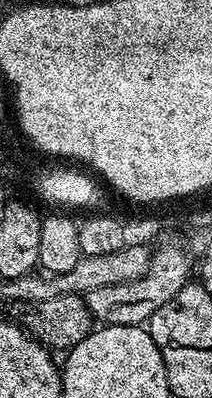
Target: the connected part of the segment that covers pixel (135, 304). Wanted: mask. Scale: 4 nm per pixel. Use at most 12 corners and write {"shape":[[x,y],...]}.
{"shape":[[152,253],[146,275],[86,294],[100,325],[144,325],[194,265]]}

